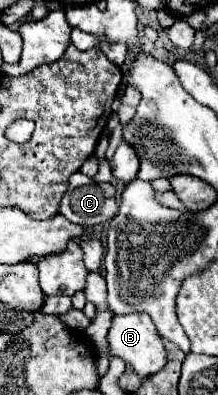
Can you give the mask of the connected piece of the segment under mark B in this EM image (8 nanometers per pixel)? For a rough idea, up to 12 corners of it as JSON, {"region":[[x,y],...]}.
{"region":[[147,313],[113,315],[109,353],[149,377],[167,351]]}

